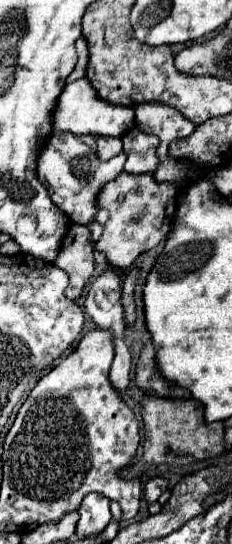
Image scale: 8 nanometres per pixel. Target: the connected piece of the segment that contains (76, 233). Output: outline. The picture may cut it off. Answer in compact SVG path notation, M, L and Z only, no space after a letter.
M72 225L62 241L60 253L54 259L54 267L68 273L66 297L78 299L88 279L94 273L94 251L90 241L90 231L86 225Z

